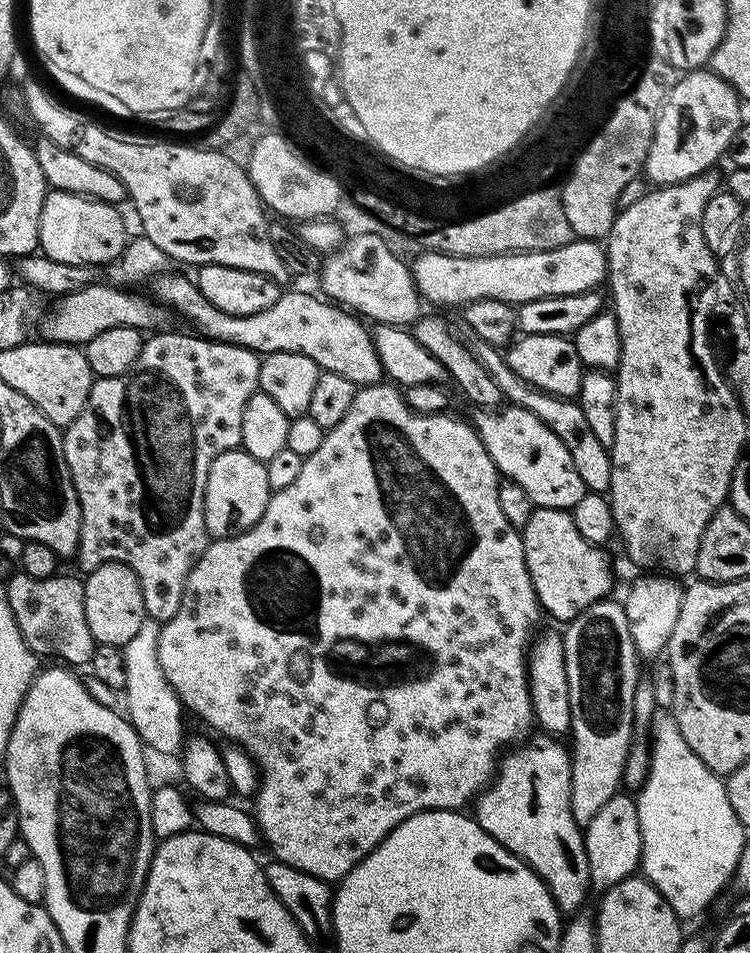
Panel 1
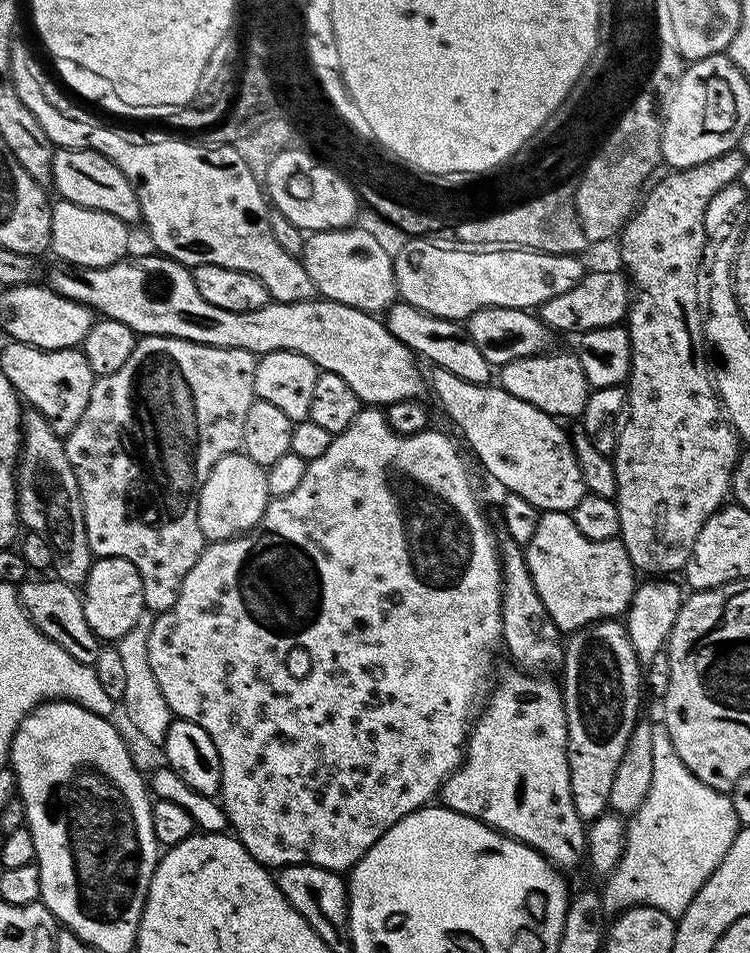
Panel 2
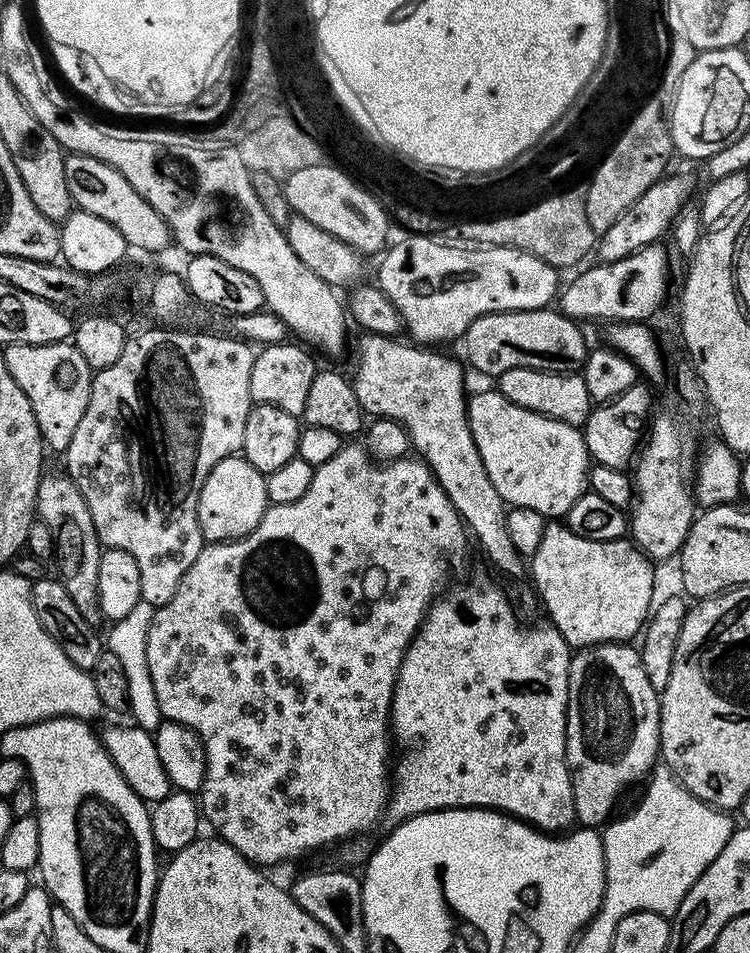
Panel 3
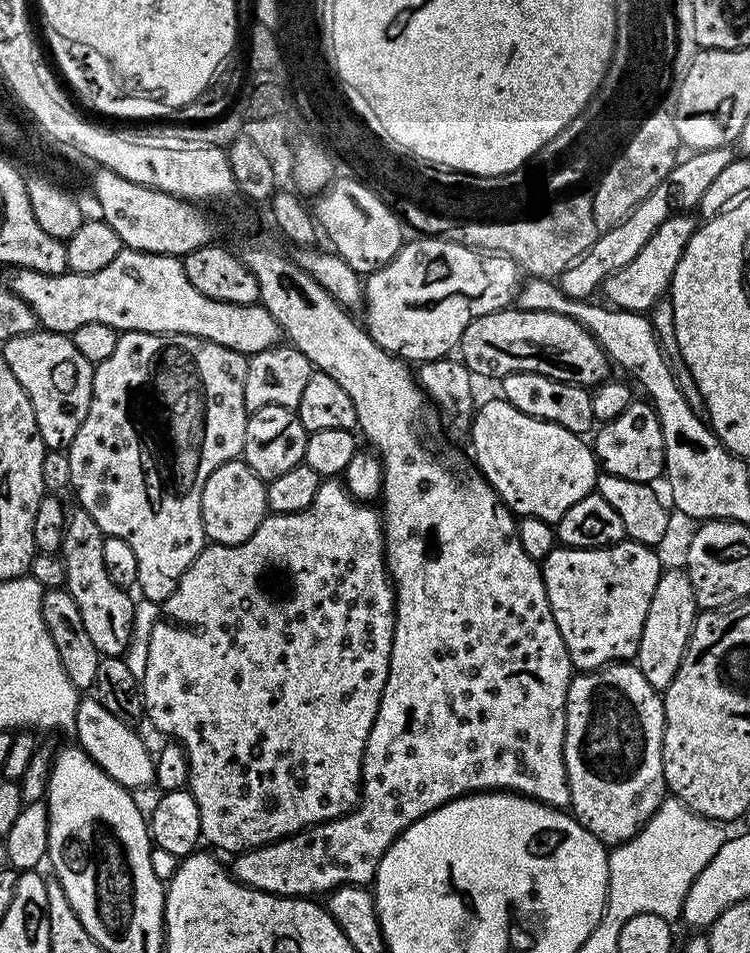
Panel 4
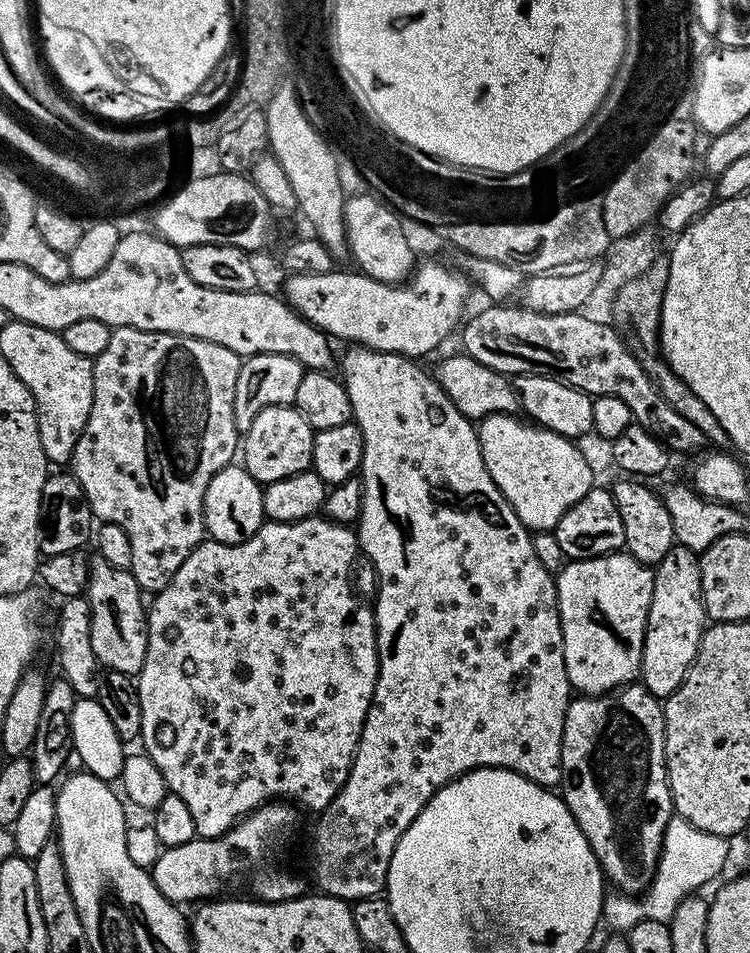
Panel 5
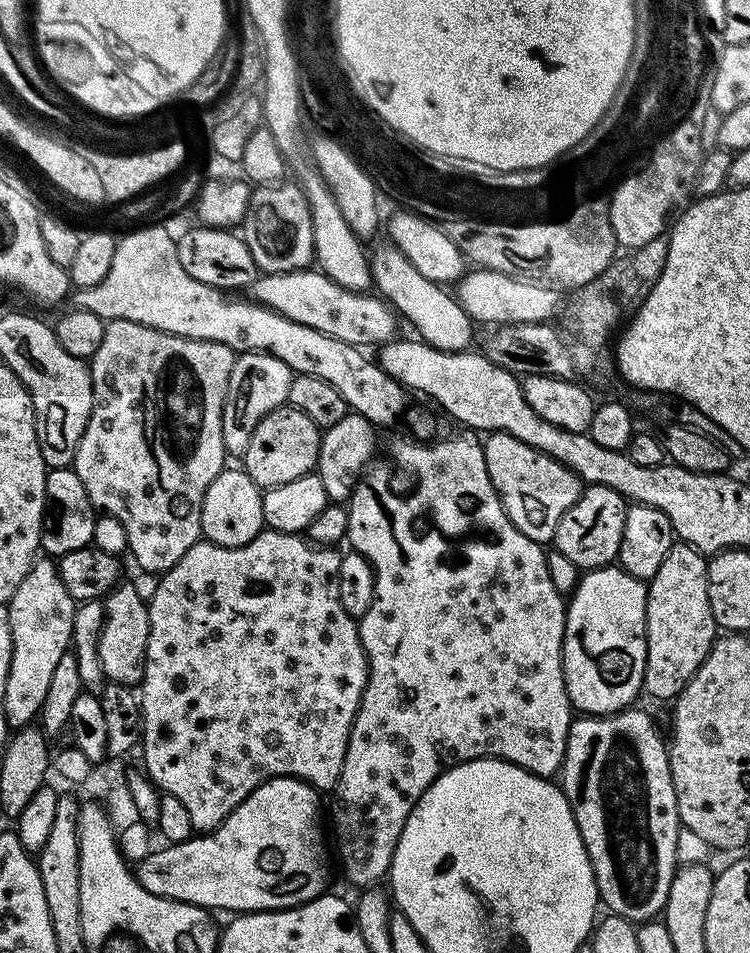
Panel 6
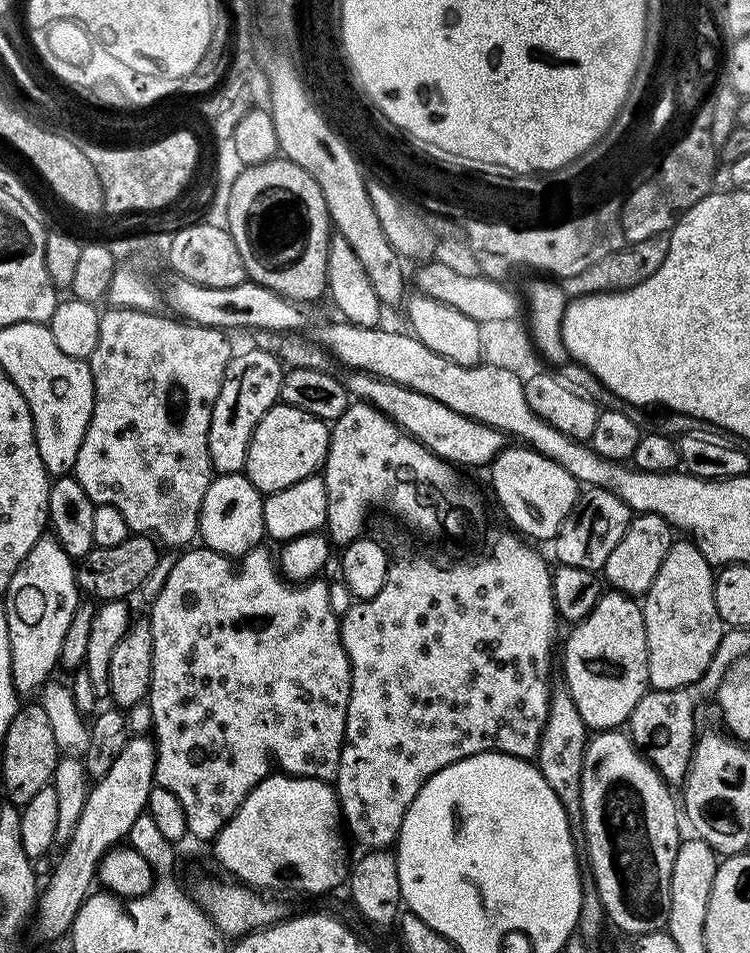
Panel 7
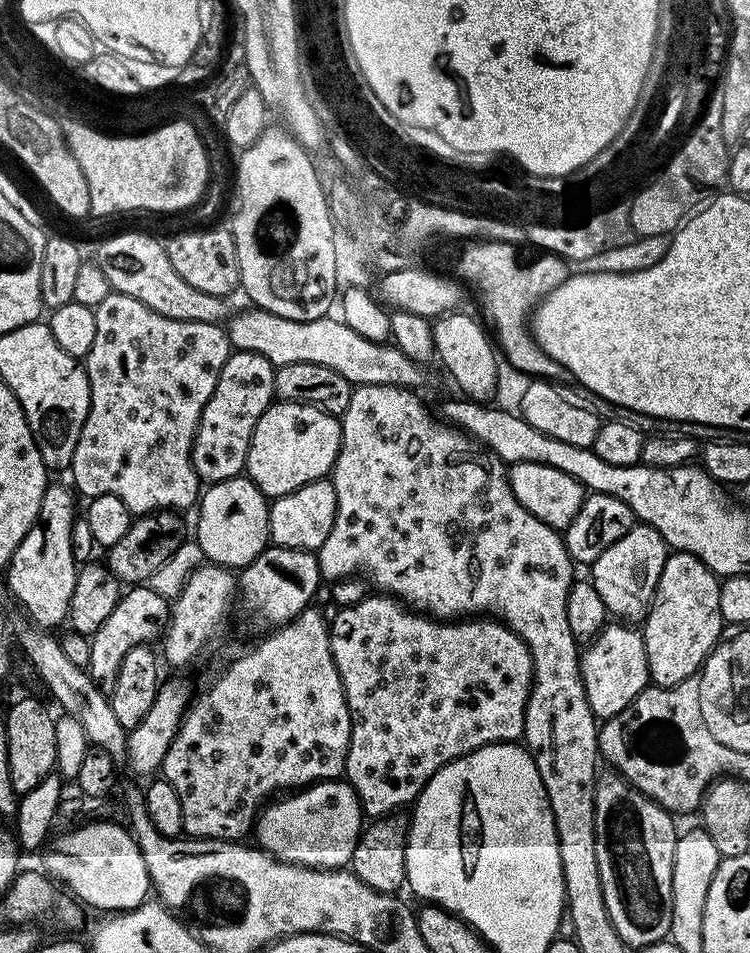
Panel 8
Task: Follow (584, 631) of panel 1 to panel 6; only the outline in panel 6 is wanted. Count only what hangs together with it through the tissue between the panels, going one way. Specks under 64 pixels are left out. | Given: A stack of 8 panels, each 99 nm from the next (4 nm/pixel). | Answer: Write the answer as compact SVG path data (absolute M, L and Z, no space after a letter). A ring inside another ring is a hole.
M640 706L623 708L621 712L612 712L609 716L581 715L573 719L572 725L568 728L568 745L564 755L564 766L562 769L562 787L564 797L568 799L568 805L572 807L574 818L578 822L578 830L582 834L582 842L588 851L588 857L592 863L592 869L596 875L596 891L609 913L616 913L626 920L633 922L647 922L659 917L664 911L672 880L676 877L678 861L676 851L678 850L678 834L682 830L680 815L678 814L678 802L674 794L674 782L670 774L668 765L668 749L666 740L660 737L660 732L656 729L656 724L640 709Z

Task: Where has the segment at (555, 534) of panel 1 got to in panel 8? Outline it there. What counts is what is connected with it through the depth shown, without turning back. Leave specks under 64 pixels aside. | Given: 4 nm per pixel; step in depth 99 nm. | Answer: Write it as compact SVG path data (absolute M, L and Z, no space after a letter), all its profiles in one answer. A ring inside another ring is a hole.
M609 622L579 653L586 700L597 721L603 722L617 716L626 710L626 706L630 706L630 702L634 702L634 698L638 698L643 688L649 687L644 637L632 628L635 627L624 622Z

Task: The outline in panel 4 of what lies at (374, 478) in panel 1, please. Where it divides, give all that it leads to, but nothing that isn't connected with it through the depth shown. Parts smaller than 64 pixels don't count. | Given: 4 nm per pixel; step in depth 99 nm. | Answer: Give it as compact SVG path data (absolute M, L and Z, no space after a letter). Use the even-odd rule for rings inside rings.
M328 478L323 481L314 494L314 502L301 512L294 514L275 514L265 515L264 521L254 530L254 534L246 542L241 544L213 544L209 543L194 558L194 562L182 574L174 594L160 605L160 616L153 626L153 633L150 634L149 657L146 663L146 672L142 681L142 695L144 697L144 710L147 723L152 723L160 732L165 732L168 738L179 743L188 757L188 780L187 791L191 792L194 802L198 802L198 815L202 817L202 837L213 844L213 849L221 848L224 852L239 854L248 852L252 848L260 848L263 844L274 844L278 840L283 840L286 836L292 836L300 832L303 828L309 828L312 824L323 824L326 820L333 820L339 816L345 816L356 807L360 800L360 775L362 774L362 762L364 761L364 751L366 742L370 738L370 726L374 726L374 718L378 714L380 699L386 686L386 678L390 670L390 650L392 649L392 639L394 638L394 618L396 617L396 593L392 586L392 581L388 575L386 567L386 557L384 554L384 525L379 511L376 512L371 503L355 500L348 493L343 483L336 478Z

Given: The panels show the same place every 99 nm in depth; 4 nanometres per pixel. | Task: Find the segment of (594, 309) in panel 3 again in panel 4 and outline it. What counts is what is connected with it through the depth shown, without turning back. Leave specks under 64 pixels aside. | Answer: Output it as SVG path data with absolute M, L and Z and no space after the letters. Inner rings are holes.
M673 214L650 234L650 242L638 250L638 258L634 262L626 262L622 270L618 270L613 276L609 276L602 285L603 295L611 305L626 311L647 313L653 309L662 297L669 291L674 270L690 242L690 238L695 234L698 227L698 220L692 214Z

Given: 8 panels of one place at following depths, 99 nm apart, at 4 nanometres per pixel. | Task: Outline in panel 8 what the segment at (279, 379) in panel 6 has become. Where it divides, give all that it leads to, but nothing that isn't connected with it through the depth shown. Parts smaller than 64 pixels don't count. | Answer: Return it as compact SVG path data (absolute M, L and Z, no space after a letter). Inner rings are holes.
M236 350L229 355L214 386L214 394L210 394L210 402L202 410L192 443L192 465L201 481L229 480L245 471L250 438L258 418L262 418L274 400L275 377L276 368L262 354Z

